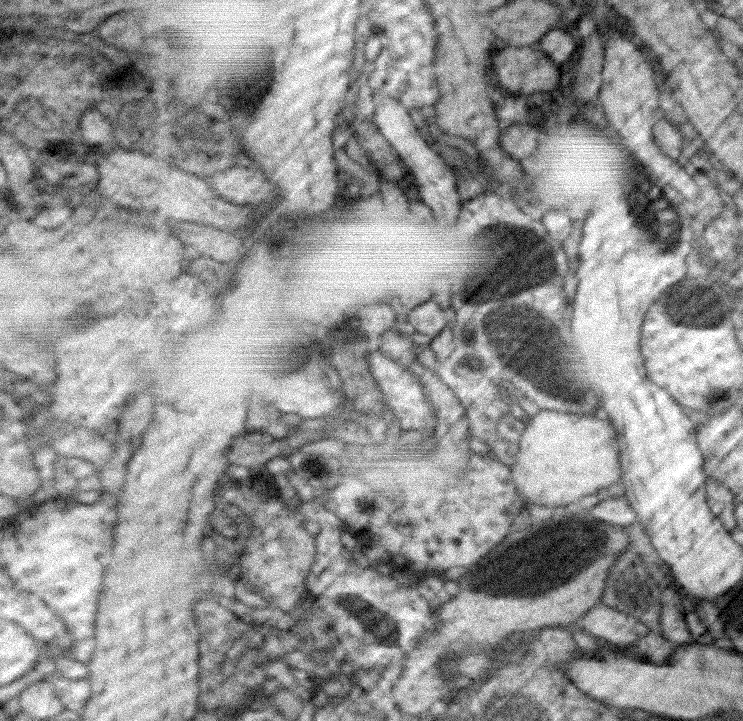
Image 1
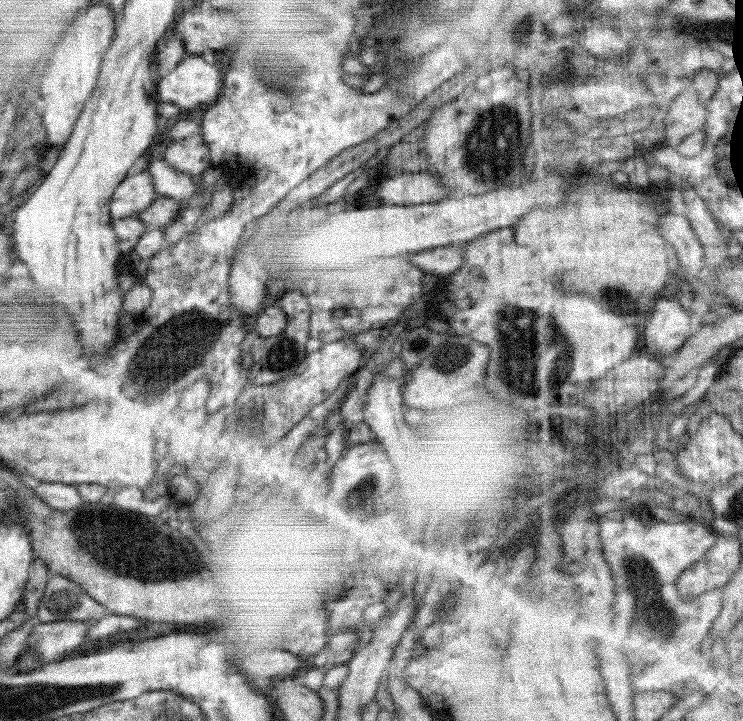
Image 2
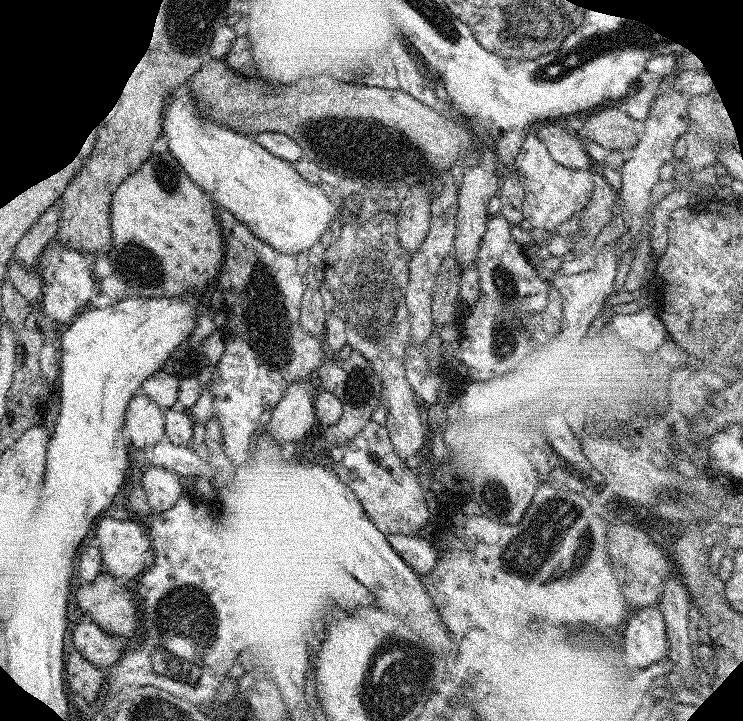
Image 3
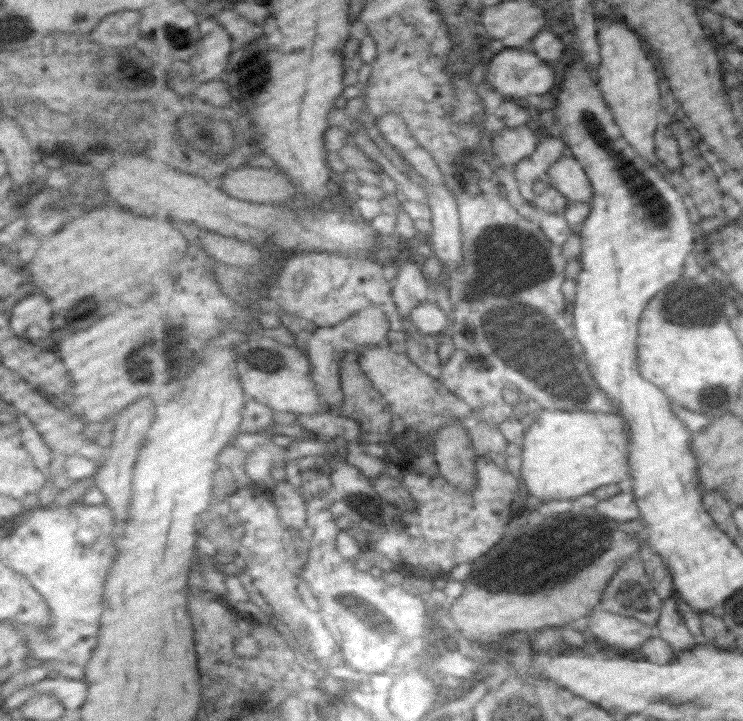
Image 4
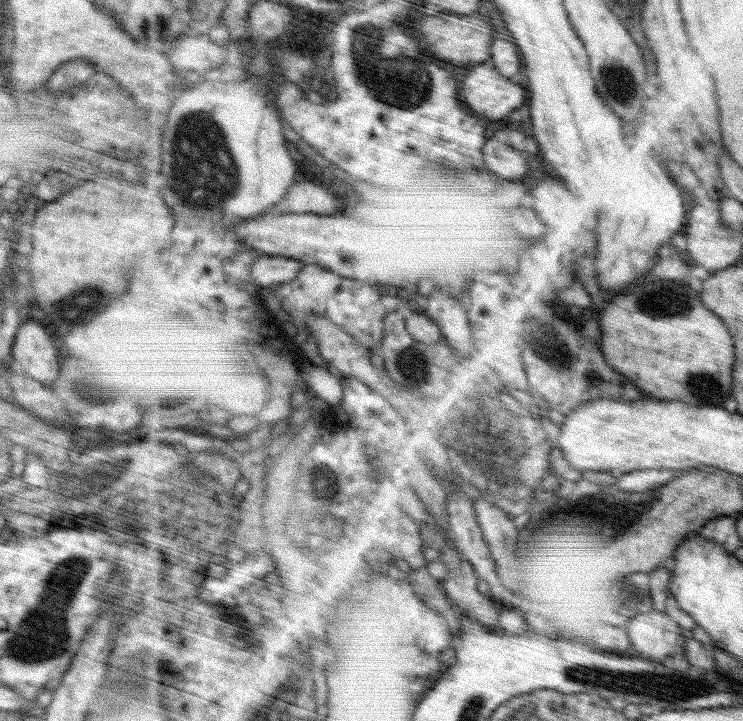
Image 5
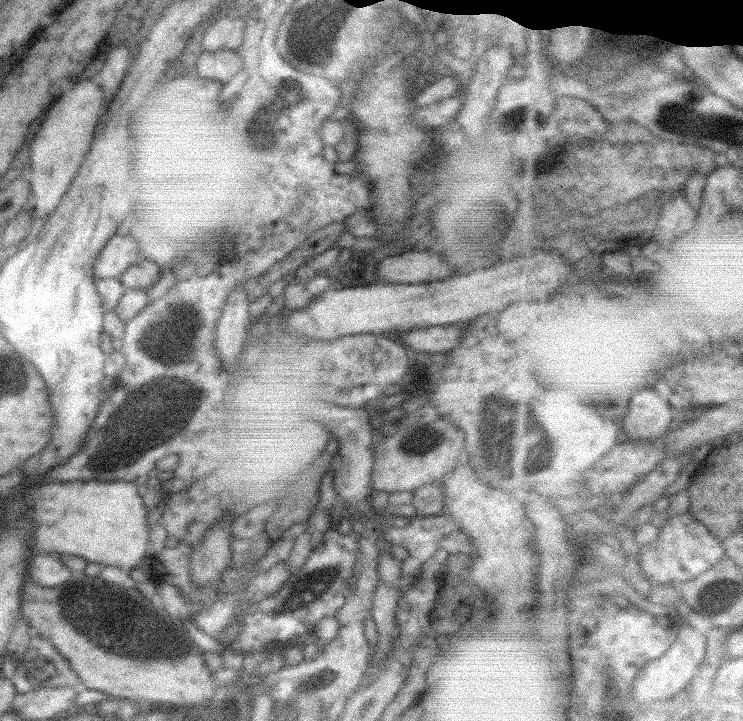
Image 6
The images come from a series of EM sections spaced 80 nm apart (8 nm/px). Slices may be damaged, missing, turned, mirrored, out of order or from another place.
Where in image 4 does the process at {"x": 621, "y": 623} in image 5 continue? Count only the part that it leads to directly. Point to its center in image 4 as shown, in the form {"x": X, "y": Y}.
{"x": 630, "y": 594}

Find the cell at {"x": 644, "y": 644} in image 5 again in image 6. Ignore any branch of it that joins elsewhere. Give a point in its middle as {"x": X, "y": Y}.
{"x": 41, "y": 705}

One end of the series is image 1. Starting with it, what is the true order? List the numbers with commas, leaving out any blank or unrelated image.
1, 4, 6, 2, 3, 5

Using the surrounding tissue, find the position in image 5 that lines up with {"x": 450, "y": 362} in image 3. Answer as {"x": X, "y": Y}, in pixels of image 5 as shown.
{"x": 357, "y": 440}

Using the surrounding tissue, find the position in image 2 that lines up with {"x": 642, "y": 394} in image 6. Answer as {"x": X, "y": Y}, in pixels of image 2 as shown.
{"x": 662, "y": 301}

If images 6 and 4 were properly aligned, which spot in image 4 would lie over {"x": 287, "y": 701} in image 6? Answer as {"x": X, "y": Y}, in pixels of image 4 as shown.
{"x": 383, "y": 623}

